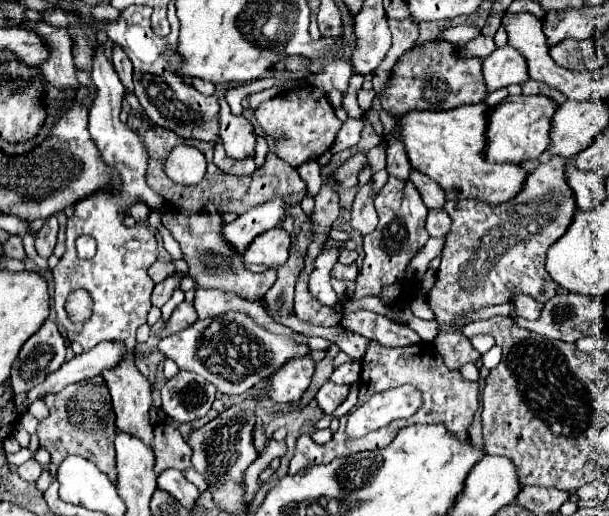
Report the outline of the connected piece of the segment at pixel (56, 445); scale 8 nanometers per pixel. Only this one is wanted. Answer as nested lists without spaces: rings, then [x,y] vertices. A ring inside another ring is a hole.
[[[100,376],[70,384],[68,388],[48,394],[44,398],[50,414],[48,418],[40,420],[38,424],[38,438],[40,446],[46,448],[52,456],[52,462],[58,466],[66,456],[78,454],[84,456],[86,460],[94,462],[110,482],[116,482],[116,460],[114,460],[114,436],[110,434],[110,416],[108,416],[108,406],[110,406],[110,396],[104,380]]]

